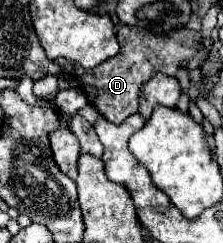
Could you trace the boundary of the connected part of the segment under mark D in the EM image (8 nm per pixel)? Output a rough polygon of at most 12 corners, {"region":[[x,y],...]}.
{"region":[[121,27],[119,55],[93,71],[53,63],[79,81],[105,119],[121,125],[137,111],[141,85],[175,75],[201,49],[197,31]]}

